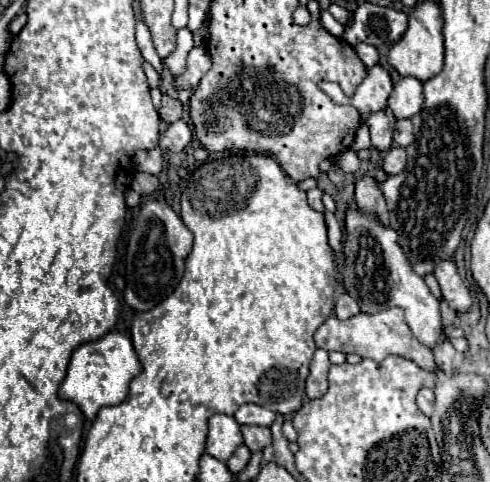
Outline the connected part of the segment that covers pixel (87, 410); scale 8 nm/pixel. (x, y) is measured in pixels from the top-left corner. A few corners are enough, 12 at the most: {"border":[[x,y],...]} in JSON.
{"border":[[132,339],[80,345],[60,397],[86,419],[122,403],[142,371]]}

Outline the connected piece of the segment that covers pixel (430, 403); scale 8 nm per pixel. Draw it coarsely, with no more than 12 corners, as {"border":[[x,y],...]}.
{"border":[[422,387],[416,403],[426,417],[434,411],[432,389]]}

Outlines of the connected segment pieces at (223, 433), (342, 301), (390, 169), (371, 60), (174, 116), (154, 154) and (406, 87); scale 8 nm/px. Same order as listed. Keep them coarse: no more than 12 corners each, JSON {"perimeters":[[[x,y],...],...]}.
{"perimeters":[[[222,413],[208,419],[206,453],[228,461],[242,433]],[[348,293],[336,301],[338,319],[350,319],[360,313],[358,303]],[[390,147],[382,157],[382,171],[398,175],[406,167],[406,151]],[[358,43],[356,53],[370,69],[378,63],[380,53],[374,45]],[[162,95],[160,117],[174,123],[182,117],[182,103]],[[160,147],[138,151],[138,171],[158,175],[164,169]],[[400,77],[388,97],[396,119],[422,109],[422,81]]]}

